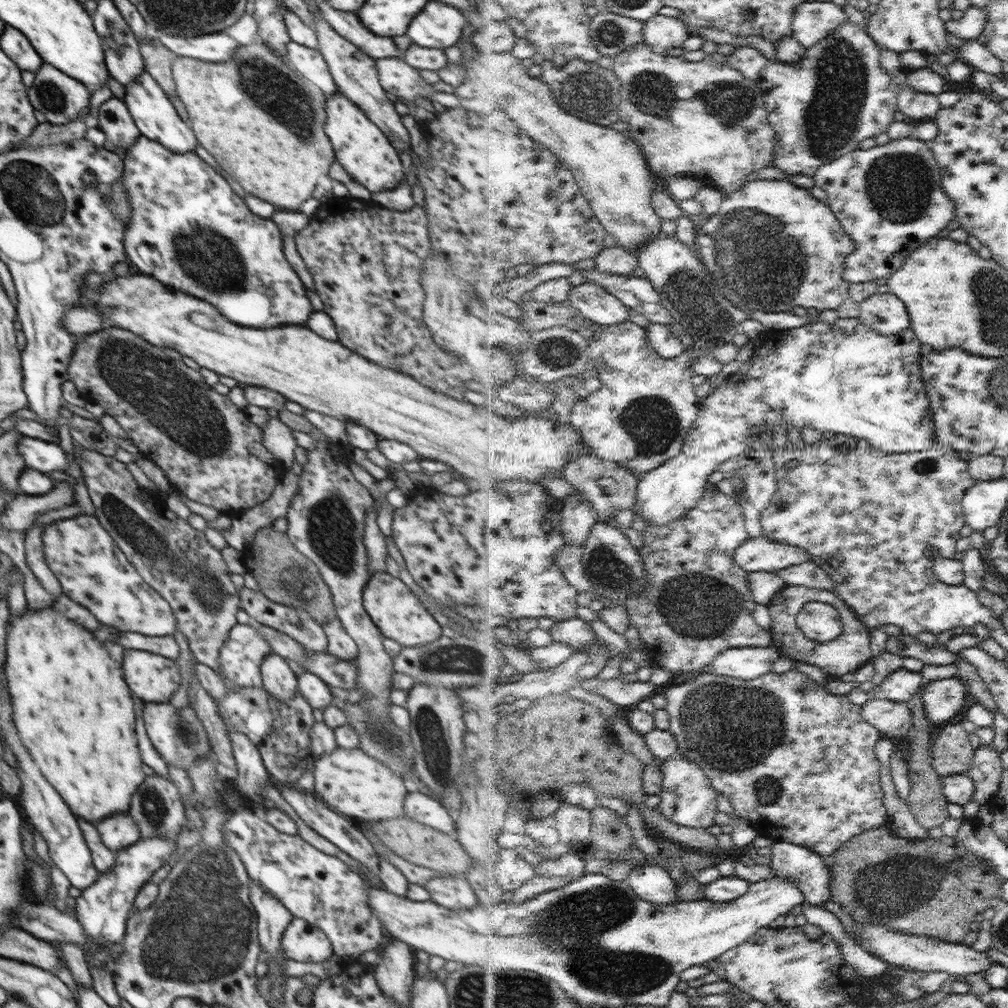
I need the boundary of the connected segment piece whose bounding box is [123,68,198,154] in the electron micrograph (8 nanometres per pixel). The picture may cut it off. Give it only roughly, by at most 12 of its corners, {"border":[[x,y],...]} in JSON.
{"border":[[146,71],[124,87],[141,136],[176,154],[198,142]]}

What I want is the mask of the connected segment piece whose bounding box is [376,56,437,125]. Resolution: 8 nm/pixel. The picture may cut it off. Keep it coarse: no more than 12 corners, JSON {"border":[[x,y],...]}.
{"border":[[398,56],[377,59],[385,92],[414,102],[422,125],[436,118],[436,91]]}

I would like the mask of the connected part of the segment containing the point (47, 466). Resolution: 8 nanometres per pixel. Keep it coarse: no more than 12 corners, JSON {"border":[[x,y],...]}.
{"border":[[23,436],[17,447],[28,469],[65,472],[59,444]]}

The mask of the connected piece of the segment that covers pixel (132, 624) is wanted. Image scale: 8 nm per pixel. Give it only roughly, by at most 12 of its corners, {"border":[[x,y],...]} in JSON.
{"border":[[95,515],[41,539],[63,594],[121,633],[176,632]]}

